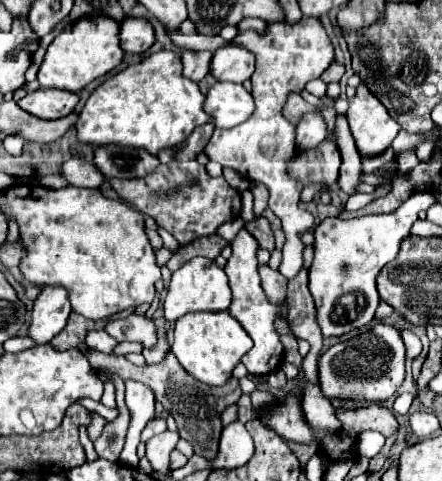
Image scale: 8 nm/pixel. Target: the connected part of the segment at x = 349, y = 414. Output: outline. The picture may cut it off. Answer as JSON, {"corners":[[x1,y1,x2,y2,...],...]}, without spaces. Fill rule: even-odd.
{"corners":[[372,403,358,409,336,409,336,417,342,421,344,429,354,435,360,435,362,431,370,429,390,437,398,429,398,421,392,411,380,403]]}

